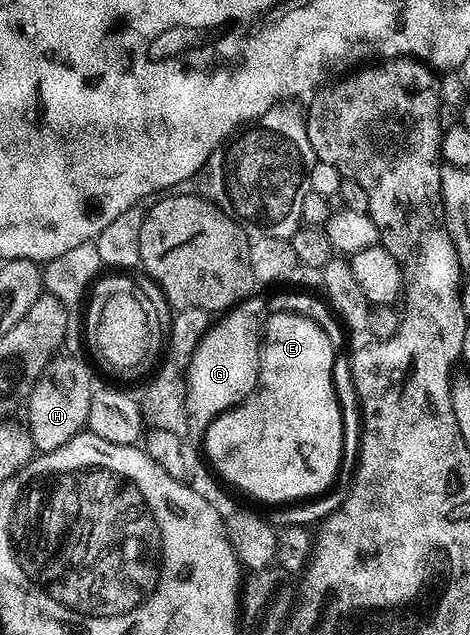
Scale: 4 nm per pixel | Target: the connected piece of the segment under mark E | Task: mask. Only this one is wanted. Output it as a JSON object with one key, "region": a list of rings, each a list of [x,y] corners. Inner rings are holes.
{"region":[[[273,313],[263,322],[260,376],[255,392],[218,414],[209,423],[202,442],[203,456],[229,486],[237,485],[260,501],[300,501],[303,497],[316,497],[331,487],[344,453],[344,413],[332,382],[336,357],[338,351],[326,339],[322,327],[302,315]]]}

